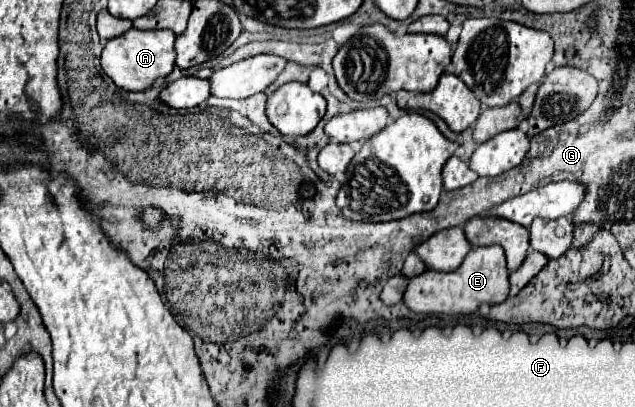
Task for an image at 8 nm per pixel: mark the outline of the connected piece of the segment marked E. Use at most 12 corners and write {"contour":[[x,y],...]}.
{"contour":[[500,246],[474,248],[454,272],[410,278],[418,314],[472,314],[508,298]]}

